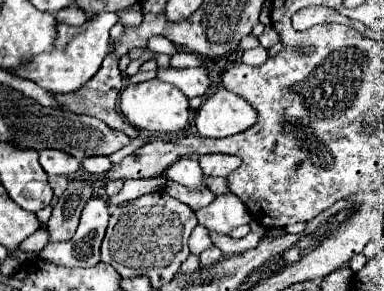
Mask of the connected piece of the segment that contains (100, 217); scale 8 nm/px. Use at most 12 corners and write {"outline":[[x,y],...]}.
{"outline":[[93,197],[75,235],[49,243],[41,259],[93,267],[101,259],[107,205]]}

